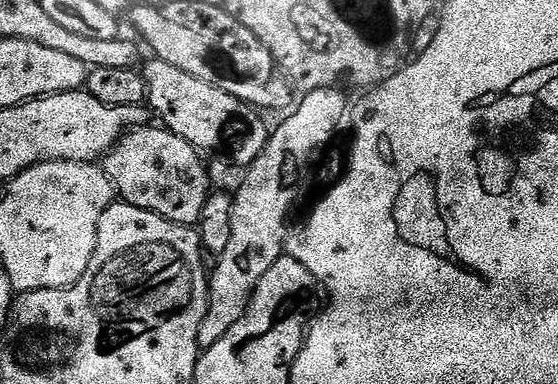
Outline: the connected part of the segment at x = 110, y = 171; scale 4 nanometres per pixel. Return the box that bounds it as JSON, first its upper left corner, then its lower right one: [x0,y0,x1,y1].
[102,125,213,227]

